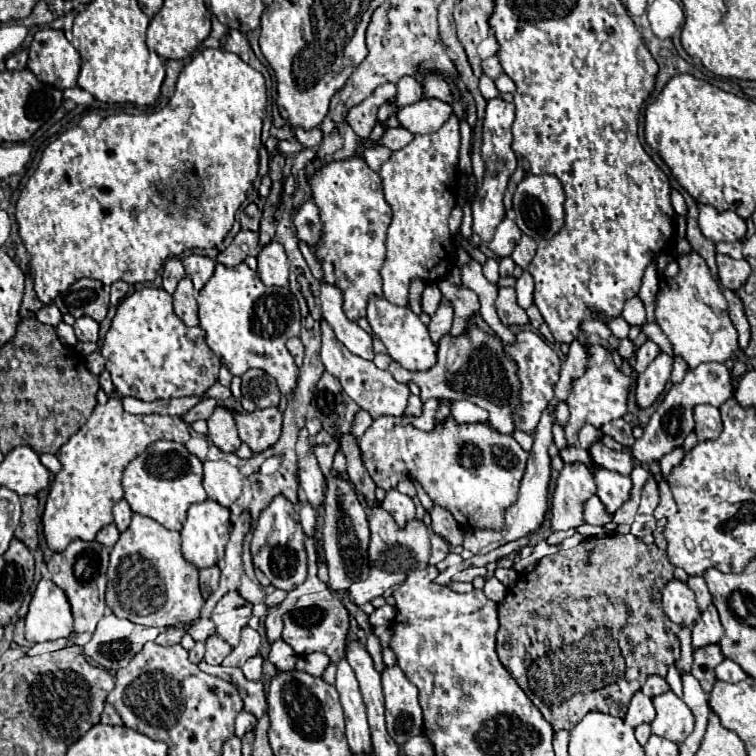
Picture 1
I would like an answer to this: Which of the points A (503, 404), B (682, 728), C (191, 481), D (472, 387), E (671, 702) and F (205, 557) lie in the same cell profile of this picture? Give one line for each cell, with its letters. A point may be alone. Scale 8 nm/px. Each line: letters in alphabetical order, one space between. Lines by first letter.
A D
B E
C
F

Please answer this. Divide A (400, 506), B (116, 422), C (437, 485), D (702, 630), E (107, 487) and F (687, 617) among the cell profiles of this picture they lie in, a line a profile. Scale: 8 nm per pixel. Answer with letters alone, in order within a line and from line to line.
A
B E
C
D
F

